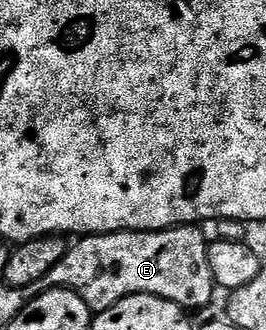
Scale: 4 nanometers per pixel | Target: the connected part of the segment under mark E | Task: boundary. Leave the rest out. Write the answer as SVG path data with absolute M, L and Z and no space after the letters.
M199 225L171 227L167 231L118 231L104 235L85 235L79 243L68 246L67 255L59 264L41 277L38 286L43 289L66 287L68 291L78 291L85 305L93 313L107 311L117 301L134 295L156 295L170 303L194 313L198 307L207 307L217 294L213 269L209 267L209 240L203 235Z

